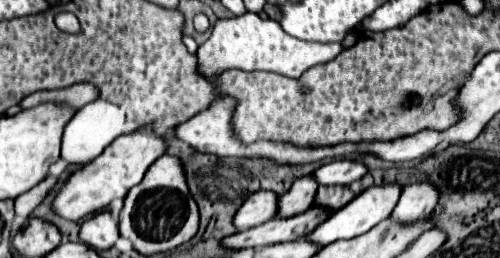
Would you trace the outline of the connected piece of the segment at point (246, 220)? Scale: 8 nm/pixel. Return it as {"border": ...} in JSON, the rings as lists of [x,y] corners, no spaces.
{"border":[[[256,192],[248,196],[240,212],[234,216],[234,226],[238,230],[248,230],[272,220],[278,212],[278,194],[276,192]]]}

